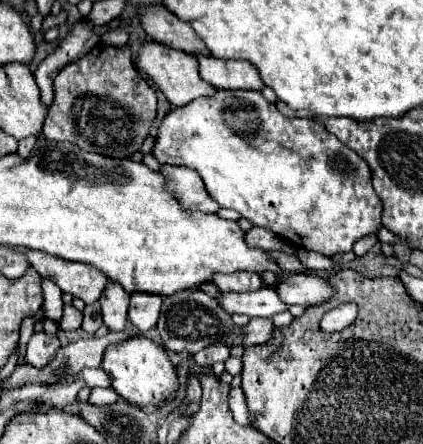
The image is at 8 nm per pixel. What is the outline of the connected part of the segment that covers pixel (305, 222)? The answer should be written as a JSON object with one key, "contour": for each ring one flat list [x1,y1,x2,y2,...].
{"contour":[[218,90,216,96,212,98,196,98,186,106,180,108,172,108,166,118,162,120,162,126,158,130,158,138,156,138,156,146,154,146,154,158,162,164,172,164,172,166,188,166,198,170,198,174,202,176,206,190,210,192,210,196,220,202,222,208,232,208,238,210,246,220,250,220,254,226,260,228,268,228,274,234,282,236,284,240,290,240,294,246,304,248,304,250,314,250,320,252,324,256,334,256,340,252,350,252,354,242,368,236,368,234,378,234,378,230,382,228,380,216,382,216,382,202,378,198,378,194,372,188,372,172,368,170,368,164,348,146,344,146,334,134,330,134,326,130,326,126,322,122,318,122,316,116,308,116,308,118,286,118,282,116,274,104,270,104,260,92,254,90]]}

